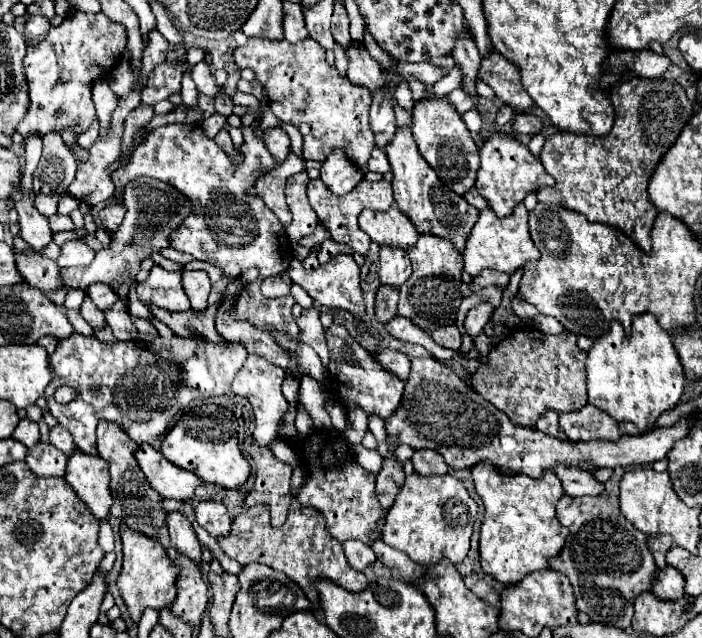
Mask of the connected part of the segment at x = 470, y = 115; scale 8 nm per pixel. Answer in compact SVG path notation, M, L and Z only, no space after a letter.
M476 108L464 112L464 114L462 114L462 120L464 120L464 124L468 126L468 130L470 130L472 136L476 136L476 132L480 132L480 128L476 126L476 124L478 124L478 110L476 110Z

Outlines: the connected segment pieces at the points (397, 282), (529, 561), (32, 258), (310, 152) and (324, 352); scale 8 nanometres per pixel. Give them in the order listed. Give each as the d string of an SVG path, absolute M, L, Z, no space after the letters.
M380 248L380 284L390 288L400 288L412 274L410 260L406 252L396 248Z
M478 464L472 472L476 494L482 498L486 512L480 530L480 564L500 584L518 584L524 576L536 570L546 570L548 560L558 556L568 528L556 520L556 504L564 490L554 472L532 480L530 476L500 476L490 464Z
M14 250L16 268L22 274L22 278L38 290L56 290L60 288L60 276L58 276L58 264L42 254L24 254Z
M248 38L248 44L242 48L236 48L234 52L236 64L240 68L252 68L256 72L256 78L262 82L268 94L270 108L274 116L280 122L292 124L300 130L304 140L304 158L306 160L318 160L324 162L330 152L342 150L346 158L362 172L366 172L366 162L372 152L372 130L368 128L368 112L372 104L370 92L364 92L364 88L356 88L354 84L348 84L346 78L338 76L338 70L332 68L326 62L326 50L320 48L312 38L306 38L302 42L290 44L288 40L260 40L260 38Z
M316 308L302 312L302 316L298 318L298 326L300 326L300 338L306 340L306 344L312 346L319 355L328 376L330 356L327 344L324 344L324 328L320 324L320 312Z

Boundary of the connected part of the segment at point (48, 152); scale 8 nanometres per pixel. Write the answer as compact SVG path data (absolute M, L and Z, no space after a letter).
M44 136L40 164L34 172L36 194L64 194L74 182L76 160L60 136Z

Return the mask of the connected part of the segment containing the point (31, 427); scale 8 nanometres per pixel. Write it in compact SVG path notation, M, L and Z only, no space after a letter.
M22 418L12 432L12 438L20 440L26 448L32 448L38 442L38 424L28 418Z

